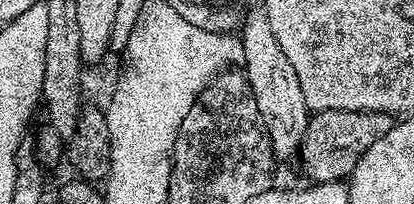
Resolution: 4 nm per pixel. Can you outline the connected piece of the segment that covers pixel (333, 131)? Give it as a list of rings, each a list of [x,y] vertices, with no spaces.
[[[319,110],[310,117],[299,151],[299,163],[310,183],[340,182],[352,174],[357,159],[395,124],[392,114],[366,110]]]

